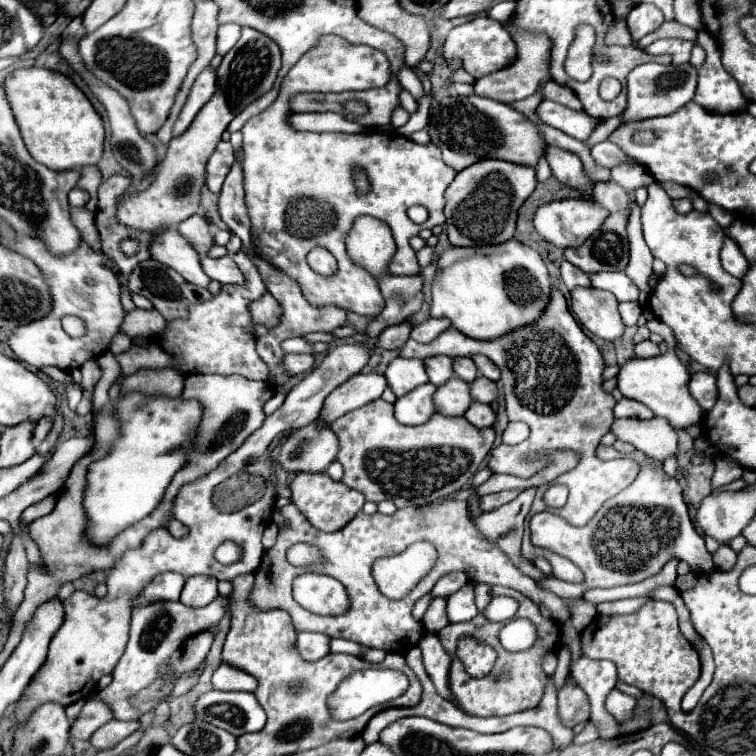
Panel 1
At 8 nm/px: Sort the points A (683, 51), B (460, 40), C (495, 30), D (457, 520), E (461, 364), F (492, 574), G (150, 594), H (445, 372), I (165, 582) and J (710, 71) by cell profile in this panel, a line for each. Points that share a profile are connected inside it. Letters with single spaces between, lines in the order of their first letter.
A
B C
D F
E
G I
H
J

